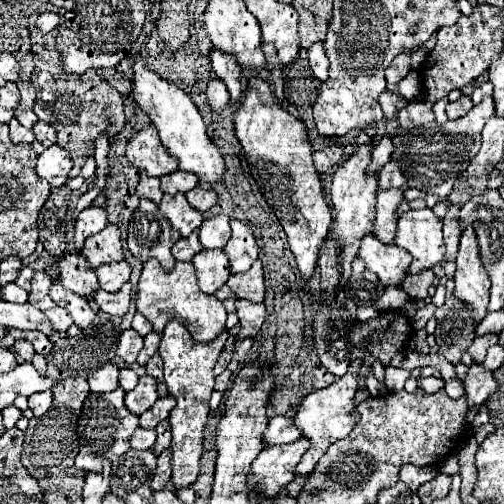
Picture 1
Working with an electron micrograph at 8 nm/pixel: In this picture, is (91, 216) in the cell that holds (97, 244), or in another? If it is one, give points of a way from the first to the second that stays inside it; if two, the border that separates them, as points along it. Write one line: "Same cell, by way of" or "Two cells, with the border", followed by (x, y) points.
Two cells, with the border (78, 251), (83, 247), (84, 241), (88, 237), (99, 233), (109, 224)

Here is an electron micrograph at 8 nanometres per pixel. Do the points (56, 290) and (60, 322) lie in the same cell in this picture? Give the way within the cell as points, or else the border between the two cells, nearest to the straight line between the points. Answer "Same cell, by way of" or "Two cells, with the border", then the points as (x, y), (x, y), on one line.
Two cells, with the border (55, 306), (67, 309), (67, 312), (70, 312), (70, 315), (72, 316), (73, 323)

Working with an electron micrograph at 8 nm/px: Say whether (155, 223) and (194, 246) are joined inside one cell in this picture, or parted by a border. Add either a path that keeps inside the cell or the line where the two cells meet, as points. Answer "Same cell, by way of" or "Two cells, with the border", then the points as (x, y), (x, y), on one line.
Two cells, with the border (177, 262), (176, 259), (174, 259), (171, 250), (172, 247), (181, 239), (181, 237)

